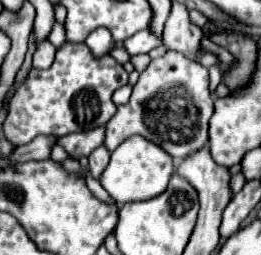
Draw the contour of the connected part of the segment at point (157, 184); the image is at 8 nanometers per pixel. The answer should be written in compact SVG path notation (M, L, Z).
M131 136L123 144L119 144L119 148L111 154L111 162L101 176L101 186L111 194L111 198L117 204L141 202L163 194L173 174L175 174L175 160L165 150L161 150L157 144L141 136Z

